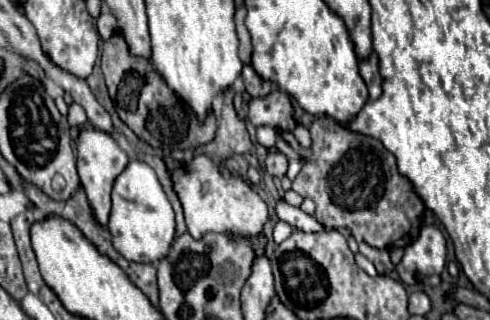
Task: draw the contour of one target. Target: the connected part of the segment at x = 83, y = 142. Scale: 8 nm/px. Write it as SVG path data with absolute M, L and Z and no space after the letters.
M83 127L77 137L77 171L83 185L83 191L87 193L87 199L91 207L95 209L97 221L101 225L107 225L109 211L111 211L111 187L115 177L127 167L129 157L127 153L117 145L115 137L111 133L99 131L95 127Z

